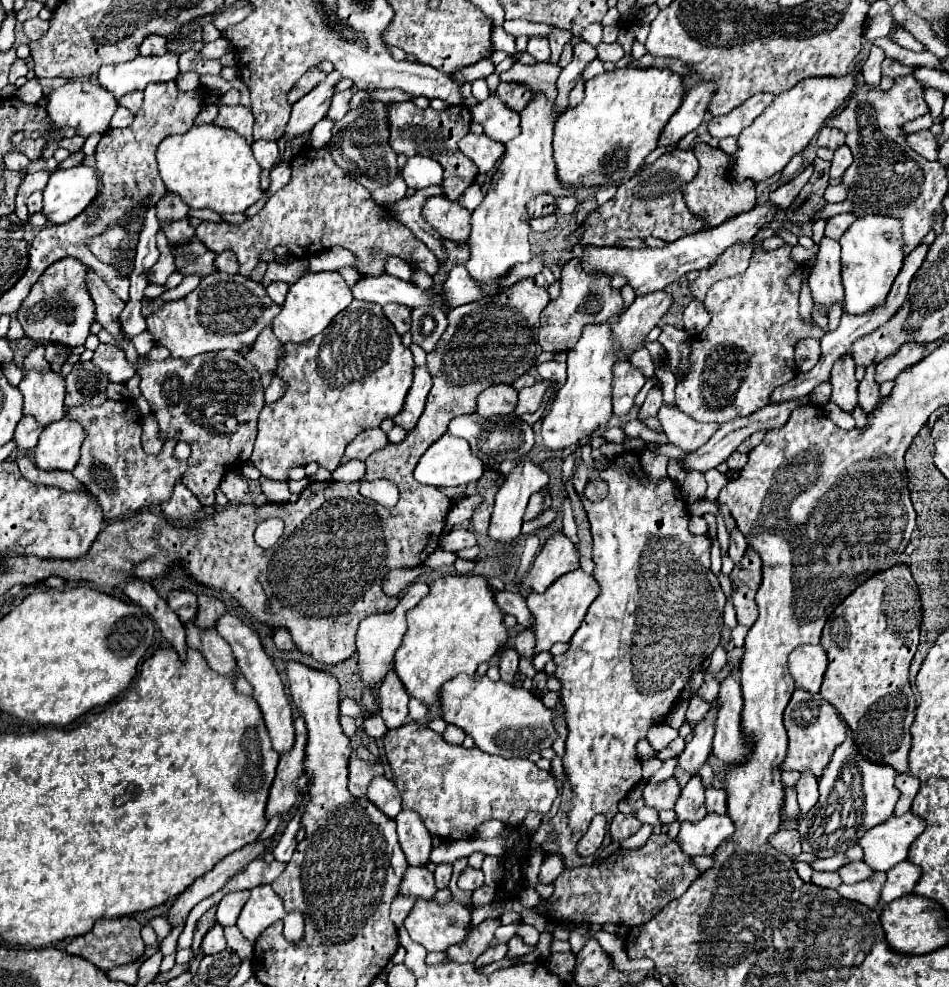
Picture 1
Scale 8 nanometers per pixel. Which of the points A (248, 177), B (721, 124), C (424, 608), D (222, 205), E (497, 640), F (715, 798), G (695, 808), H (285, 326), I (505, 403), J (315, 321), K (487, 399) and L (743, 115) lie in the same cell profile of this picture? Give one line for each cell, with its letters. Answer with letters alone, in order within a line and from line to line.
A D
B L
C E
F
G
H J
I K

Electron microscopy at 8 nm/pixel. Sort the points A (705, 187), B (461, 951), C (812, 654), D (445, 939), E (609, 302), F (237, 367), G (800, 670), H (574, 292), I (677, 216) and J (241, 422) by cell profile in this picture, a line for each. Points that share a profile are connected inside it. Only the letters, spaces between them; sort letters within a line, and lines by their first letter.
A
B
C G
D
E H
F J
I

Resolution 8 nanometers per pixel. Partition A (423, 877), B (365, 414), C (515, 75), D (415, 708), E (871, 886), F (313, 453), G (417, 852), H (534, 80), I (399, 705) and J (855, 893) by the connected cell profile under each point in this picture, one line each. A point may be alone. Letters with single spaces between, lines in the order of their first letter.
A
B F
C H
D
E J
G
I

